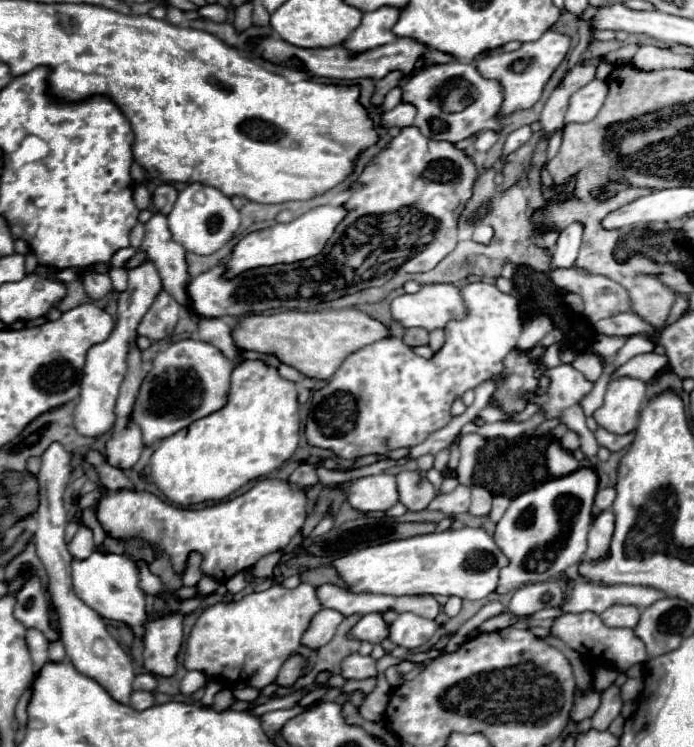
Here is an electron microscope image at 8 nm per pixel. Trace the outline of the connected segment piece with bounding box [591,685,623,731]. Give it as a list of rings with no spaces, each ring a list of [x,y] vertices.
[[[611,685],[609,689],[603,691],[601,697],[601,705],[597,709],[597,713],[591,717],[591,725],[595,731],[605,731],[609,727],[609,723],[621,713],[623,701],[619,697],[619,687]]]

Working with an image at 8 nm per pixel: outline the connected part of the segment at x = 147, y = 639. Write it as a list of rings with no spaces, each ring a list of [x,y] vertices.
[[[181,615],[151,619],[143,633],[143,667],[153,675],[169,677],[175,673],[175,659],[183,641]]]

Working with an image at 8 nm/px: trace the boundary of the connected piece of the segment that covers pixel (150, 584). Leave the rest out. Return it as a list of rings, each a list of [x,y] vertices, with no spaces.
[[[139,563],[139,587],[145,591],[145,593],[149,593],[149,595],[155,595],[155,593],[159,593],[161,591],[161,579],[157,577],[157,575],[153,575],[151,571],[149,571],[149,565],[147,563]]]

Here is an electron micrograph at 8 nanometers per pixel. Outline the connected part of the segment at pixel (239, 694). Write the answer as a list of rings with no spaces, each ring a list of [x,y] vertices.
[[[247,685],[244,689],[233,689],[233,696],[237,700],[251,702],[258,698],[258,690]]]

